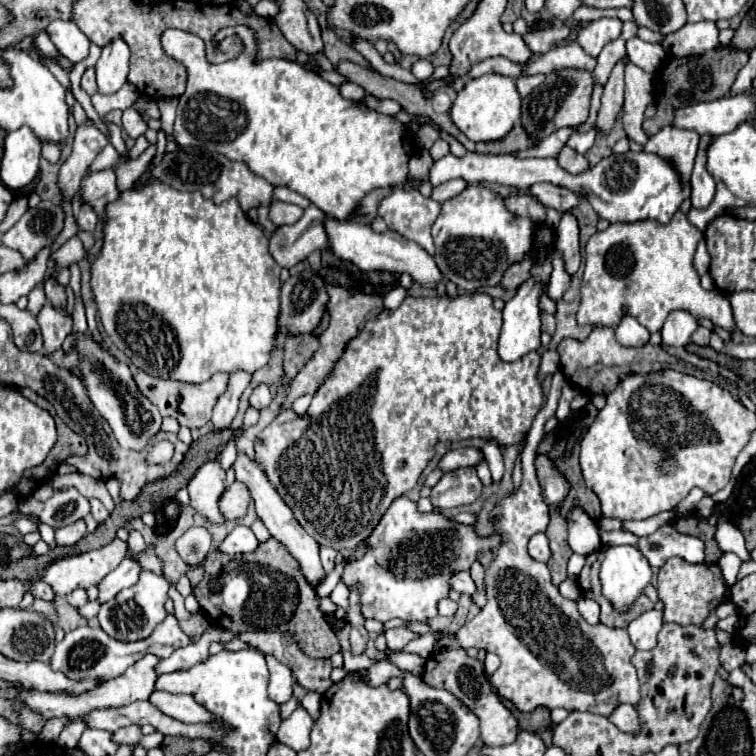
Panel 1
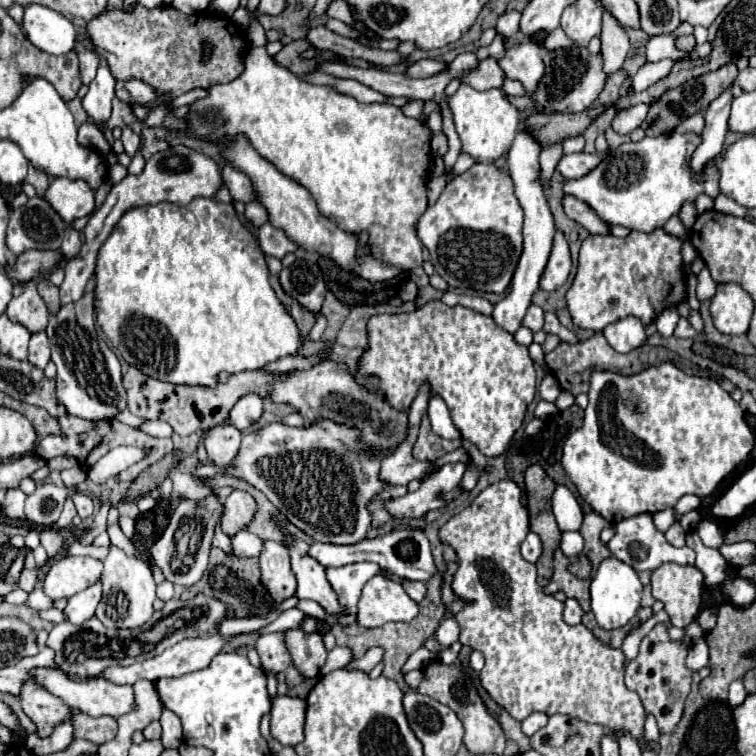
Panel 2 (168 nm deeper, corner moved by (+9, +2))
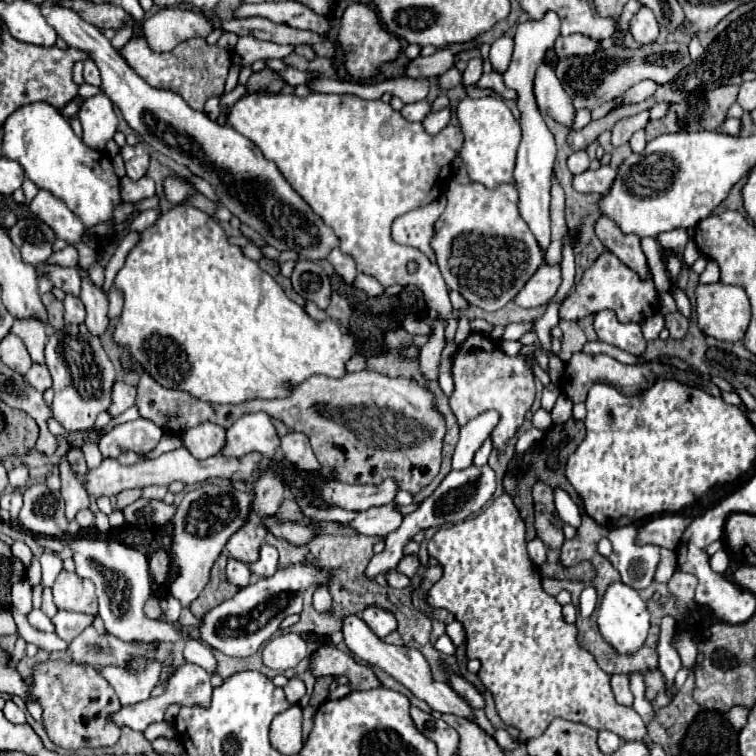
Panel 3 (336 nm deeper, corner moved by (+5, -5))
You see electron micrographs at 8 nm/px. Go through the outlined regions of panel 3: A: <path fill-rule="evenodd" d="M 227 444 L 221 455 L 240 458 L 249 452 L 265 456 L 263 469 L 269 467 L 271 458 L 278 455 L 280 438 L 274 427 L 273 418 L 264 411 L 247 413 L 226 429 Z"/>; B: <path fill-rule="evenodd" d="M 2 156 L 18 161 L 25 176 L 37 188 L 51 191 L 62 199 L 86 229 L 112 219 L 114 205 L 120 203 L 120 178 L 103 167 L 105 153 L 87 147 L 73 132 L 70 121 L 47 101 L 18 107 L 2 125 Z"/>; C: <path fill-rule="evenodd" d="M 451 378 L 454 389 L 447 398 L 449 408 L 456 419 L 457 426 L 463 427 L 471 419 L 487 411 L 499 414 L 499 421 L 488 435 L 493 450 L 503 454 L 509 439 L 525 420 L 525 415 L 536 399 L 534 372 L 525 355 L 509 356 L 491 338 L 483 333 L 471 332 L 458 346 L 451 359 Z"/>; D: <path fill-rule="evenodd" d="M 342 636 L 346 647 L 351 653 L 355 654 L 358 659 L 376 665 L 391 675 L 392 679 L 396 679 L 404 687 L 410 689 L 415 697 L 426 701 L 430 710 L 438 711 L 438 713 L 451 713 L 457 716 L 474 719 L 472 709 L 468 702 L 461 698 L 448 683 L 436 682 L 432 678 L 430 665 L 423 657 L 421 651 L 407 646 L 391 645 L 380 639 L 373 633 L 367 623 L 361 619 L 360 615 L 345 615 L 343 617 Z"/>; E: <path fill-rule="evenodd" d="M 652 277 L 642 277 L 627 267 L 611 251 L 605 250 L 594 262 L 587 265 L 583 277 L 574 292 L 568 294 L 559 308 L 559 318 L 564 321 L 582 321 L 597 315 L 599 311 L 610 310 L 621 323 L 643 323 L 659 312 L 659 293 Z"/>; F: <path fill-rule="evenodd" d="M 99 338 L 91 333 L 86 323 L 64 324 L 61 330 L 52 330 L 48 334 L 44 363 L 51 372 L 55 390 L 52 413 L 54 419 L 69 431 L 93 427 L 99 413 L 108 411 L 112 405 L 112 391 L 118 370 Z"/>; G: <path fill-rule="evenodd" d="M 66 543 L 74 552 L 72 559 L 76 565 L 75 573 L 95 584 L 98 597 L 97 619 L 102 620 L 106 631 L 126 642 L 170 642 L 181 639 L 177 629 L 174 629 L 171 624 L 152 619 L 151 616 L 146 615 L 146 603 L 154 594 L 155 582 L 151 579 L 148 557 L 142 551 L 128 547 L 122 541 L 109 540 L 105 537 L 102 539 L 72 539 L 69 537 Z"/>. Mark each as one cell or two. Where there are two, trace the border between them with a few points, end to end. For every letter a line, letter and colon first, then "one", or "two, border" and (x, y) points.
A: one
B: one
C: one
D: one
E: one
F: one
G: one

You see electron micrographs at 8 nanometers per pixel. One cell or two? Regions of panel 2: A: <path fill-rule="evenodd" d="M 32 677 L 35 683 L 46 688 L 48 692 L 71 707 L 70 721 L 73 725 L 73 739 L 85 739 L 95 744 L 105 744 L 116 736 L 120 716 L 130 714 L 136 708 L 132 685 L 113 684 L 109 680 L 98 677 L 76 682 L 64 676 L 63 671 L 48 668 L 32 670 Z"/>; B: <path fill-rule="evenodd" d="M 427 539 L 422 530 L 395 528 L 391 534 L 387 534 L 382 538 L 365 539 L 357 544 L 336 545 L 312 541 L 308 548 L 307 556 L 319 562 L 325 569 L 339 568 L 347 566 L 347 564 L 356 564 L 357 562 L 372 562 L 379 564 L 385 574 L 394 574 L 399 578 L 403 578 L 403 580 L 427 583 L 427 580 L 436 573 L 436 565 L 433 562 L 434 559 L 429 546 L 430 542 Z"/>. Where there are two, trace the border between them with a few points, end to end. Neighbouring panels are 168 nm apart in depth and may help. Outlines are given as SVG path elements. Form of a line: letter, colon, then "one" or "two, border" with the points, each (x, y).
A: two, border (72, 709), (79, 709), (92, 716), (112, 716), (117, 719)
B: one

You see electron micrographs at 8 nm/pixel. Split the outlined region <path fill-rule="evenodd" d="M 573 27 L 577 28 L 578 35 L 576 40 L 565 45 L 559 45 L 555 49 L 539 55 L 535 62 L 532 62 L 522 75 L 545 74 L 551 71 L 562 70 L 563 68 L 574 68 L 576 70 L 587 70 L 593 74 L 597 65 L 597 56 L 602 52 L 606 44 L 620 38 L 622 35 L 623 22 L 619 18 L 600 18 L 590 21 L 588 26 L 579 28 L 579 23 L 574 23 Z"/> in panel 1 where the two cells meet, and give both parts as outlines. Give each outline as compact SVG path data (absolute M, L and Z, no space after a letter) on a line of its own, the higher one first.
M600 18L590 21L588 26L579 28L579 23L574 23L578 35L575 42L584 49L585 53L597 57L606 44L620 38L623 22L619 18Z
M571 42L559 45L555 49L539 55L535 62L532 62L522 75L545 74L551 71L562 70L563 68L574 68L576 70L587 70L593 74L597 65L597 57L585 53L584 49L577 43Z

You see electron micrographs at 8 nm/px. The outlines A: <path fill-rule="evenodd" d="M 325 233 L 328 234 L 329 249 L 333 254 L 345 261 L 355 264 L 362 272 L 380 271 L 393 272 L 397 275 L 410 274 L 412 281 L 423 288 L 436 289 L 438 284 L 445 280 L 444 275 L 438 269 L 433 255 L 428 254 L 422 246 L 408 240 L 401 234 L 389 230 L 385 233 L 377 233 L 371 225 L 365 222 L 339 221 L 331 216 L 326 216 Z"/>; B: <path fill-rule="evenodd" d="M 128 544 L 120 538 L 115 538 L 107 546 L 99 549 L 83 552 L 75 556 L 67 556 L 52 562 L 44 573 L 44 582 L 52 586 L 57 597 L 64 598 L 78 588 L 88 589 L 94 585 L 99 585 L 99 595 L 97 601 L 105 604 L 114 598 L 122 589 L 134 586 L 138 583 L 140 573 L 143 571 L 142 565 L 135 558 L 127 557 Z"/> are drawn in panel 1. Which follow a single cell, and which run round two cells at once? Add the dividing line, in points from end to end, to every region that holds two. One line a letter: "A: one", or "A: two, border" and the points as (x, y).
A: one
B: two, border (127, 557), (112, 569), (99, 584)

